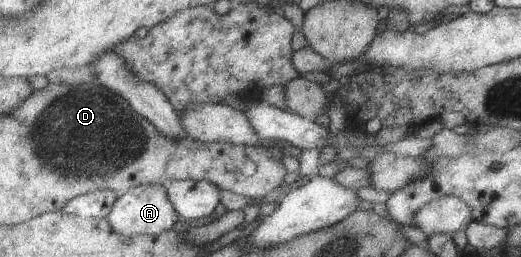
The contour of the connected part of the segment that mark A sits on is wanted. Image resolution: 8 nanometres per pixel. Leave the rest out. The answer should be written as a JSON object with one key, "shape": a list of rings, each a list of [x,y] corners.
{"shape":[[[146,184],[138,185],[127,190],[118,197],[114,203],[114,208],[107,218],[111,221],[112,228],[127,237],[138,235],[158,236],[163,232],[172,230],[176,222],[182,217],[175,204],[172,204],[171,197],[168,196],[167,185]]]}

